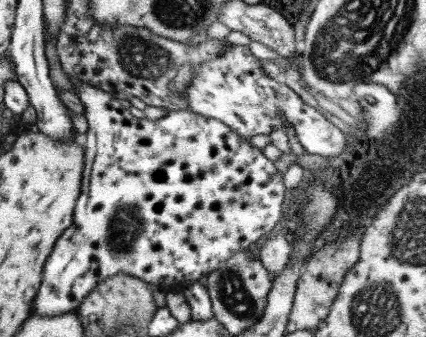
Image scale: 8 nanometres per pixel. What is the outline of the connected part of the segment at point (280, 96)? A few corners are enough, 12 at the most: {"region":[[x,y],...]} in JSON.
{"region":[[247,46],[201,63],[189,113],[247,140],[291,125],[304,153],[336,161],[346,136]]}

